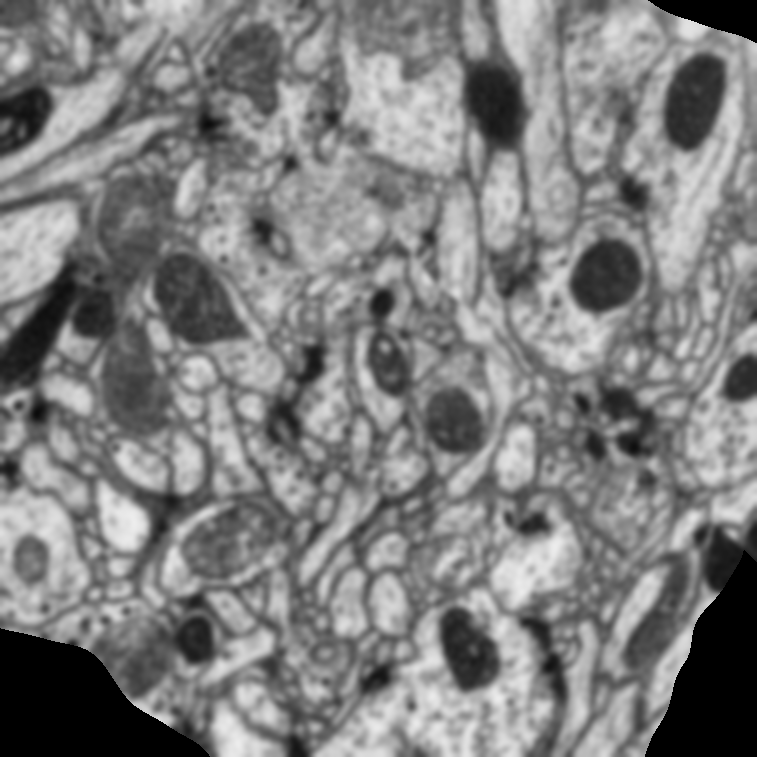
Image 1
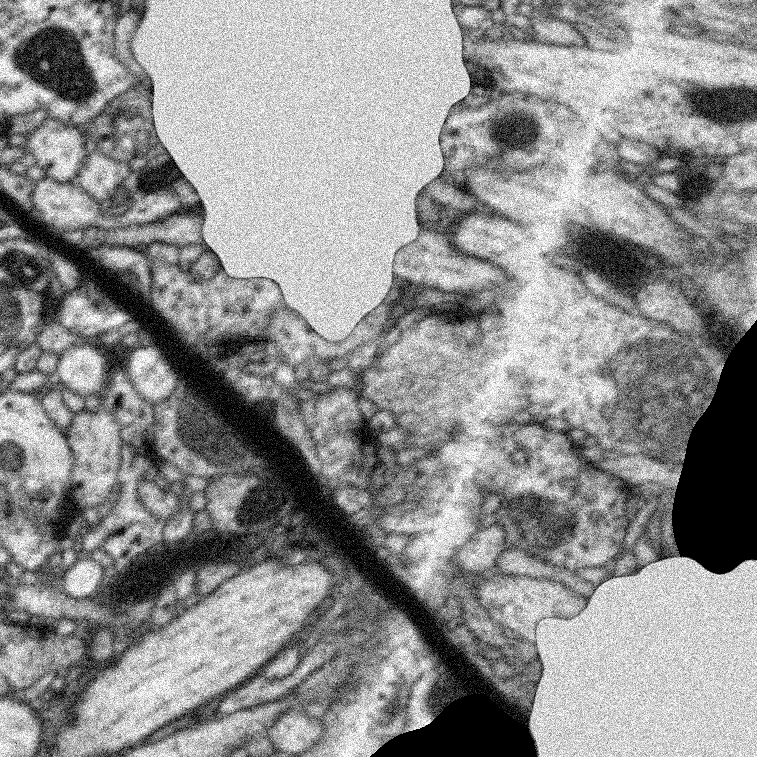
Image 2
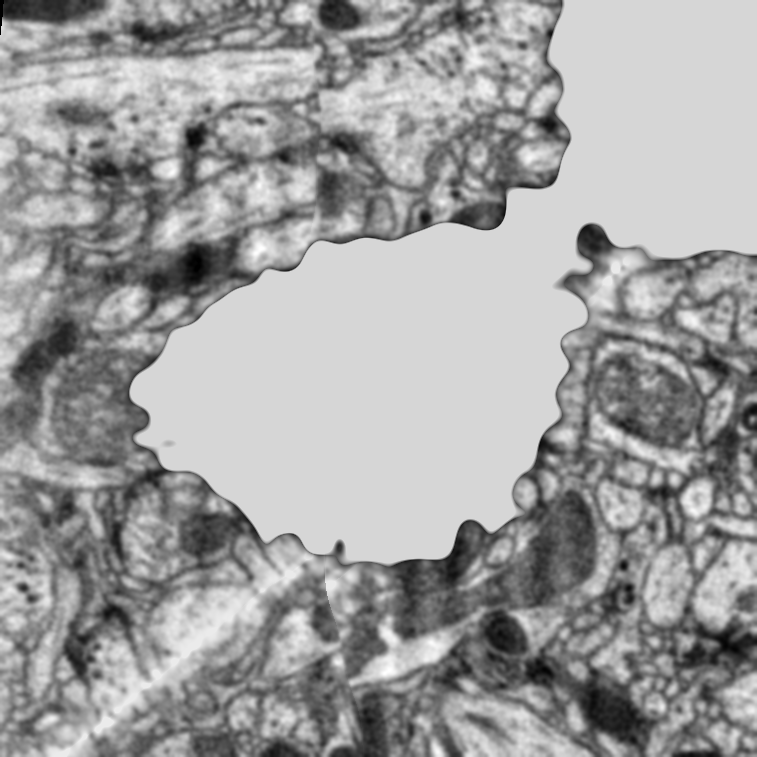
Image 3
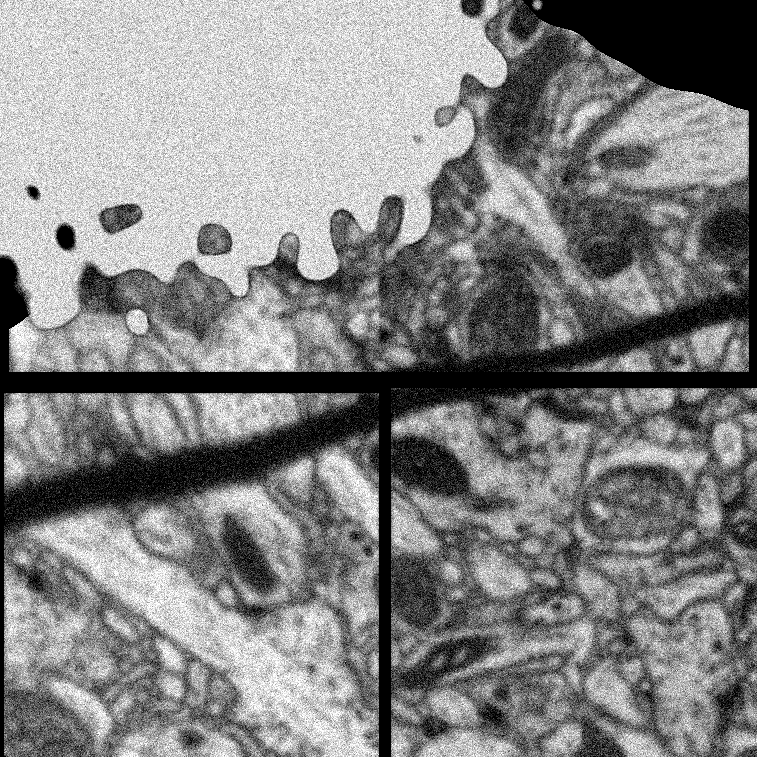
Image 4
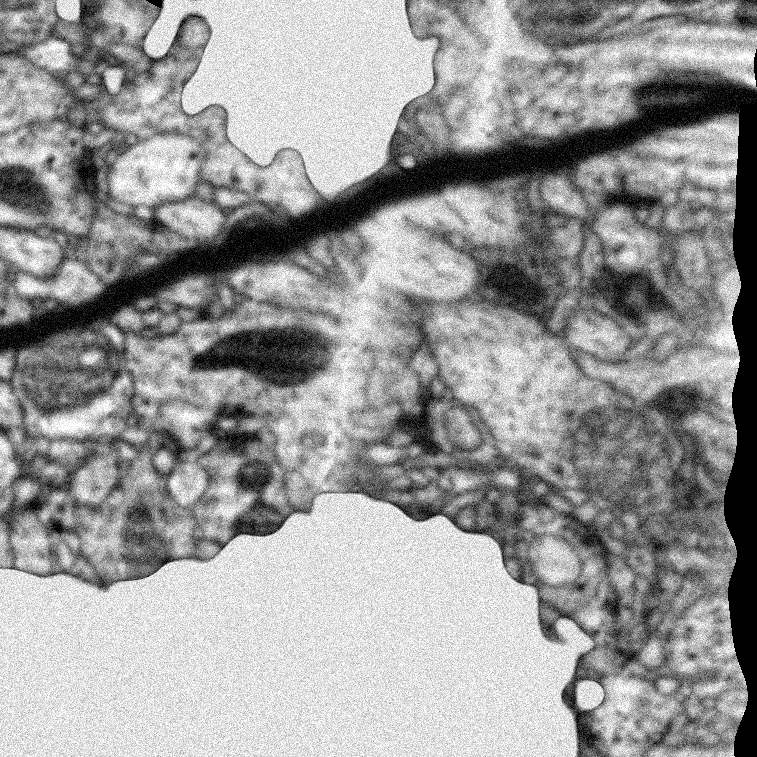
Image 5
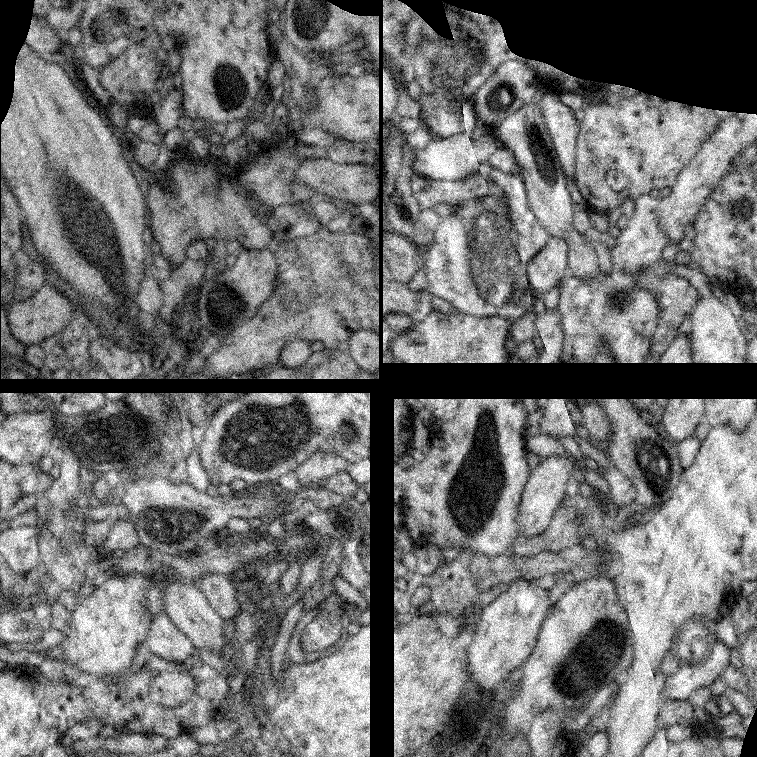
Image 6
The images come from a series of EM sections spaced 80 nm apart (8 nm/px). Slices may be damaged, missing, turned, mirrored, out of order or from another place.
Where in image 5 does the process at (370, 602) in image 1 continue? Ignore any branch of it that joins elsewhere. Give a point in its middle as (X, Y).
(41, 257)

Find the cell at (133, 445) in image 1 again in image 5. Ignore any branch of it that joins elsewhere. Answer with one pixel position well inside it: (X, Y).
(92, 485)

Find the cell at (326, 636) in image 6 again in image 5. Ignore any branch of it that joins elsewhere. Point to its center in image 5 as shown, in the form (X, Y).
(461, 430)

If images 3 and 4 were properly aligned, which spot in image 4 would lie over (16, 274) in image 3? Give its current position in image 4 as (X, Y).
(38, 348)

